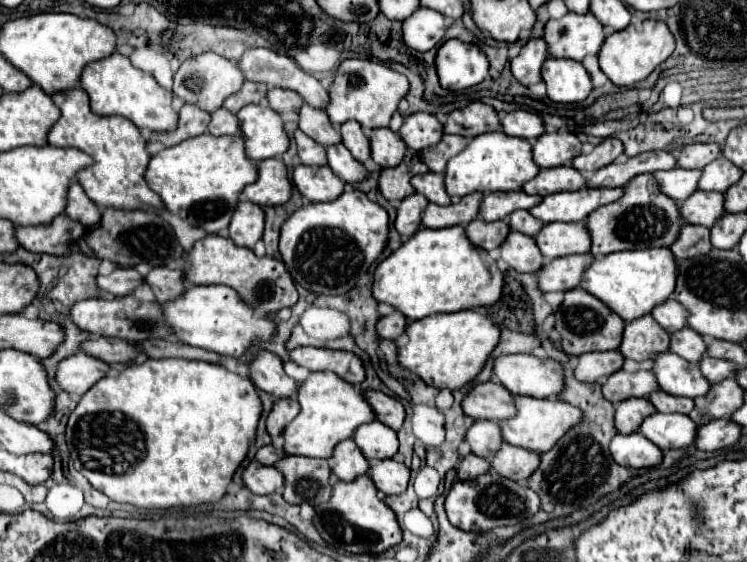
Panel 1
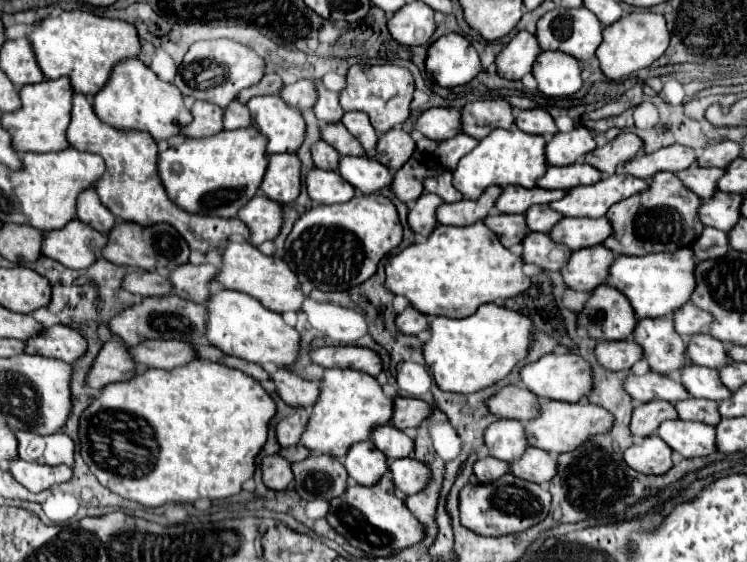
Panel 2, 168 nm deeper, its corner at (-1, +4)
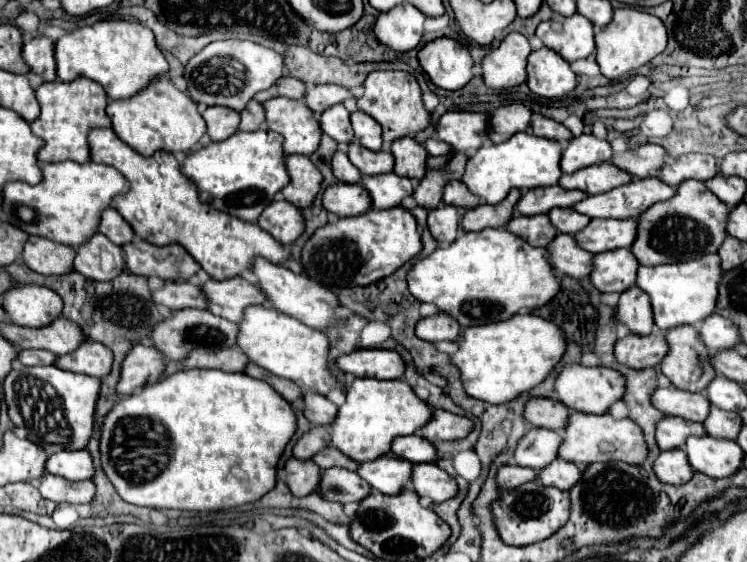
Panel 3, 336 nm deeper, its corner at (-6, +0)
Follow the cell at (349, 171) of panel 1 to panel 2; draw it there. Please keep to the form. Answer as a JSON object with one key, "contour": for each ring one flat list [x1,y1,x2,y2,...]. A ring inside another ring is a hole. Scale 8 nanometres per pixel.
{"contour":[[341,156,339,174,363,194,379,192,383,186,391,184,389,170,369,156]]}

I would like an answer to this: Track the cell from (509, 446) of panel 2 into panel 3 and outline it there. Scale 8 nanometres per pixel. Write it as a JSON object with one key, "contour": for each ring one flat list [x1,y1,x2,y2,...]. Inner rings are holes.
{"contour":[[532,428,520,442,514,452,514,460,518,466,528,466,534,470,542,470,548,462,556,460,556,450,560,448,562,434,546,428]]}

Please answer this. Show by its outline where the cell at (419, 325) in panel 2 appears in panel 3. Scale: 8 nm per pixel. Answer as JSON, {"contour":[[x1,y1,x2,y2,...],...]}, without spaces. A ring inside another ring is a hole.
{"contour":[[438,312,436,316,422,318,416,324,416,336,428,342,440,342,440,340,456,342,456,338,460,338,460,324,452,316]]}

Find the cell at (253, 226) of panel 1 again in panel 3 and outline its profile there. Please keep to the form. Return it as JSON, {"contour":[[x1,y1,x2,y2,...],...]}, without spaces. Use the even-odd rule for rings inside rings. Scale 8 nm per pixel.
{"contour":[[278,200,262,212,258,226,270,232,278,242,292,244,304,232,304,218,300,208,292,206,286,200]]}

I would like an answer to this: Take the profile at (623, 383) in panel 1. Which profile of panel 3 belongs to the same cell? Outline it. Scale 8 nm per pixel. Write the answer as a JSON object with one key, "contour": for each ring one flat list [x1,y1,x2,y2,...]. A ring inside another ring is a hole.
{"contour":[[658,388,652,394,652,404,670,416,680,416,692,422,704,422,710,410,710,402,704,394,684,392,678,388]]}

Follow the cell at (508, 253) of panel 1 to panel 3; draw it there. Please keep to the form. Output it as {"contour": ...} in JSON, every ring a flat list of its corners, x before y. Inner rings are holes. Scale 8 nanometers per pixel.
{"contour":[[558,234,548,250,550,250,550,262,556,272,578,280,588,278,588,274,592,272,594,254,580,248,574,236]]}

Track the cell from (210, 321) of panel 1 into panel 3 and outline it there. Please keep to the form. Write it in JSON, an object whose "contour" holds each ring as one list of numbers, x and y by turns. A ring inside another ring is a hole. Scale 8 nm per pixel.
{"contour":[[248,306,244,312,244,320,238,324,238,342,236,346,250,356,250,360,268,372,294,380,304,386,304,390,316,390,318,394,326,394,334,388,344,390,344,384,336,380,336,376,328,370,328,336,310,326,304,326,300,320,280,314,280,310,272,310,266,306]]}

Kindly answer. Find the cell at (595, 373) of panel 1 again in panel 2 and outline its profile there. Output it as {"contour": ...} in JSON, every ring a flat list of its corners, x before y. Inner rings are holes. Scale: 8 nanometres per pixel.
{"contour":[[633,340,599,342,595,346,595,356,605,370,629,370,637,360,643,358,643,350]]}

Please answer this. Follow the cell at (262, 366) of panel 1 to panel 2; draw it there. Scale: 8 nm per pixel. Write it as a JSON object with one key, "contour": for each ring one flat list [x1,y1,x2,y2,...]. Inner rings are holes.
{"contour":[[279,368,277,372,269,374,273,384,277,386,277,394,281,400,289,406,313,406,319,396,319,386,315,382,309,382,291,370]]}

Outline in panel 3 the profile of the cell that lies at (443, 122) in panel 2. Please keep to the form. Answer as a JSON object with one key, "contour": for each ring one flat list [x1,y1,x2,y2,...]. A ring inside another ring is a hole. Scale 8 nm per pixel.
{"contour":[[446,112,436,126,436,136,460,152,478,150,488,134,488,116,480,112]]}

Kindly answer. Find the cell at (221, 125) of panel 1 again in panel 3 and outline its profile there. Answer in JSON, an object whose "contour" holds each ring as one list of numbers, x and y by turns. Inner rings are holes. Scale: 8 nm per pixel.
{"contour":[[256,100,248,102,248,106,240,112,242,114,242,122,238,126,238,130,244,130,244,132,254,132,258,128,264,126,266,118,264,118,264,106]]}

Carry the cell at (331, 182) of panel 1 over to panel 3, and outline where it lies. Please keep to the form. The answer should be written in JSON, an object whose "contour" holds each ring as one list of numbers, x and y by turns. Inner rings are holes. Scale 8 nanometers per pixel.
{"contour":[[334,184,326,188,322,204,328,212,346,218,364,214,364,210,372,208,372,198,368,198,368,190,360,184]]}

